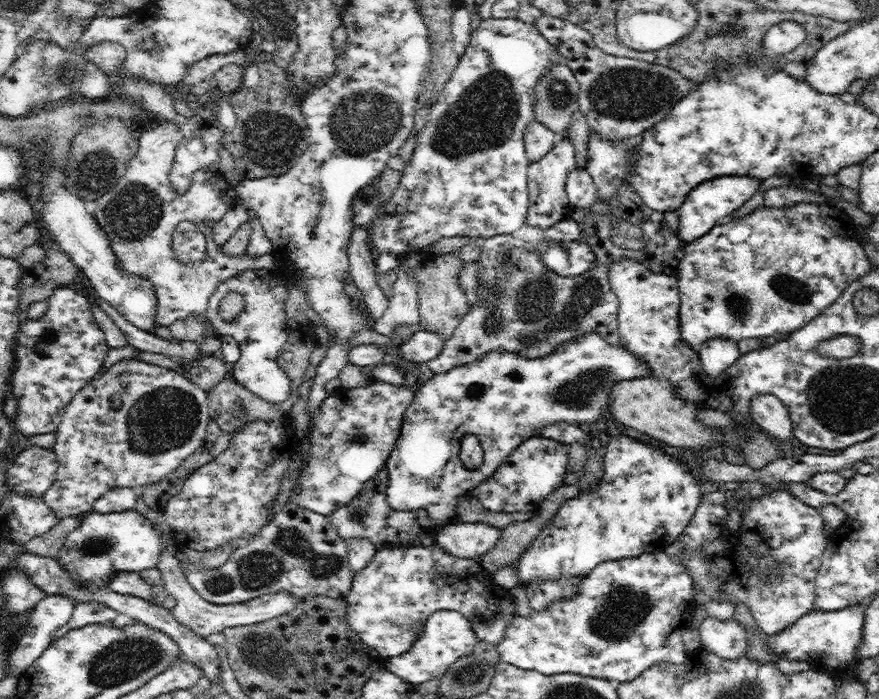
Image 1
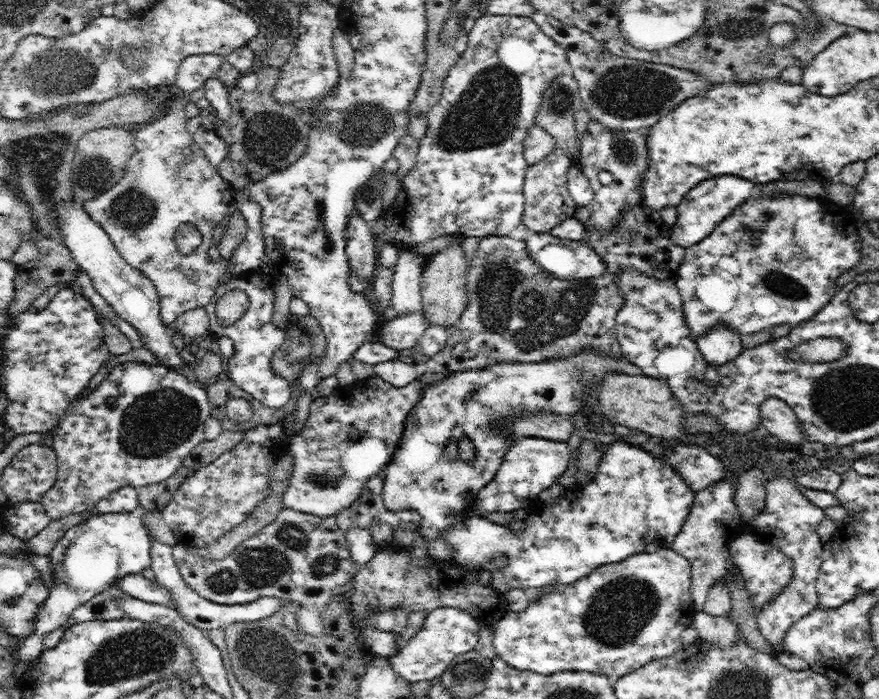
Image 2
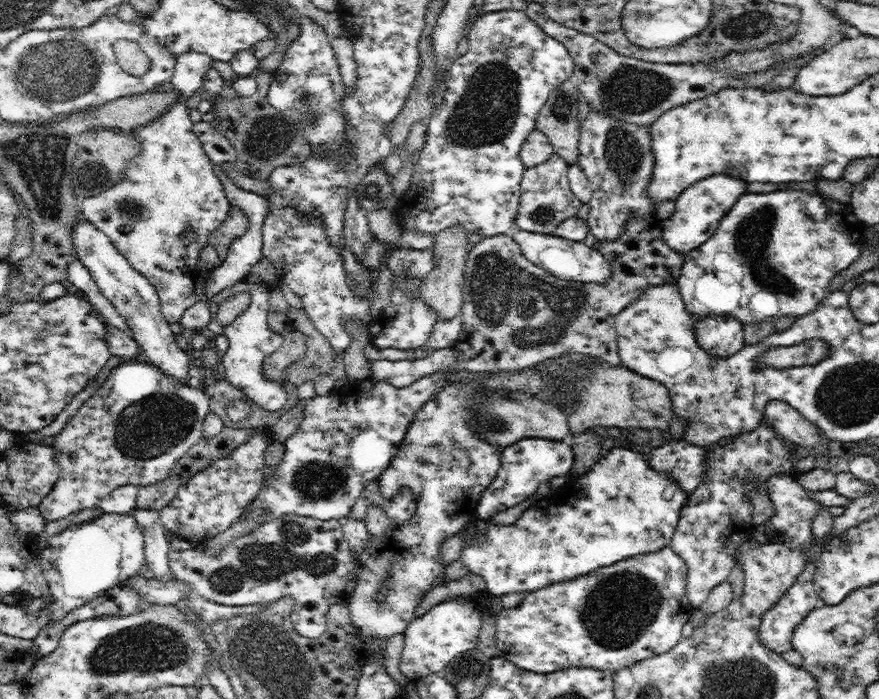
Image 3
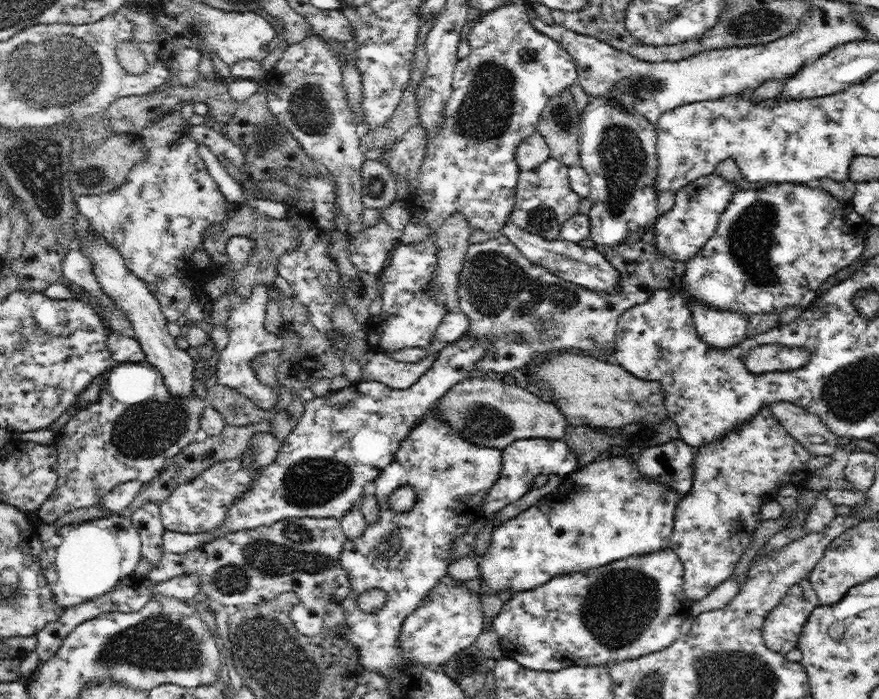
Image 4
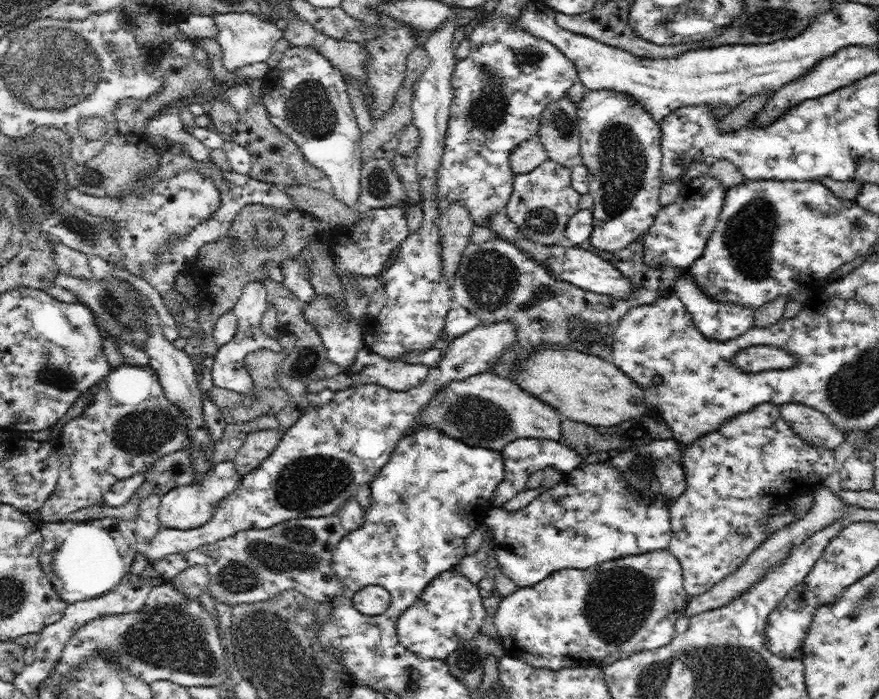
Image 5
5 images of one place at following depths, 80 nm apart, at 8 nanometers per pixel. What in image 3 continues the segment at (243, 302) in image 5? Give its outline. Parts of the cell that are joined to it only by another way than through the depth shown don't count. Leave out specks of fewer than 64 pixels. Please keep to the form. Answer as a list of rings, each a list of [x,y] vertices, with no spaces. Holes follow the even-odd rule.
[[[241,281],[234,284],[232,288],[221,290],[208,300],[211,320],[207,326],[209,334],[223,334],[229,340],[228,350],[221,357],[225,368],[224,379],[232,386],[240,389],[244,396],[248,398],[248,401],[253,401],[262,406],[264,410],[269,411],[280,410],[288,400],[288,393],[286,393],[283,383],[266,378],[263,372],[265,358],[278,351],[283,342],[282,335],[272,332],[268,327],[268,302],[273,288],[274,286],[264,282],[245,284],[244,281]],[[240,292],[249,292],[251,294],[251,302],[248,308],[242,314],[238,314],[232,324],[226,324],[226,326],[220,324],[216,318],[218,305],[229,296],[240,294]]]

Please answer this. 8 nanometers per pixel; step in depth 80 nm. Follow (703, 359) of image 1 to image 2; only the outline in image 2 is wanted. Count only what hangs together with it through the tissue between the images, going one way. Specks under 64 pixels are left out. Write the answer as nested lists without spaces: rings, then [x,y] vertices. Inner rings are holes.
[[[714,326],[695,341],[708,366],[722,366],[734,360],[743,350],[739,335],[729,326]]]

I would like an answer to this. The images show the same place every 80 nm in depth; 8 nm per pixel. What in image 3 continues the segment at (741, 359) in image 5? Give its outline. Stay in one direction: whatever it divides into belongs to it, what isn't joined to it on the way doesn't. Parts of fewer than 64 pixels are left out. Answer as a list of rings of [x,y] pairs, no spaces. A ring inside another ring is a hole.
[[[808,338],[804,343],[791,347],[770,348],[768,352],[760,354],[756,363],[777,369],[791,366],[808,366],[824,360],[828,356],[828,343],[822,339]]]

